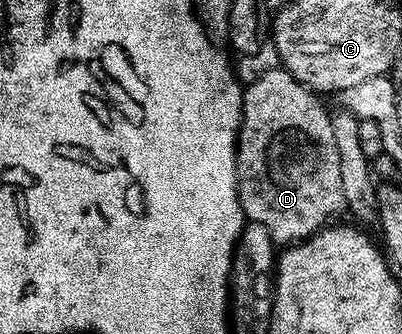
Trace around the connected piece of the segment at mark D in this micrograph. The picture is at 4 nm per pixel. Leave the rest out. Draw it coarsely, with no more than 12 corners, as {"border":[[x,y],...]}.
{"border":[[291,72],[243,90],[237,189],[275,241],[346,204],[330,111]]}

